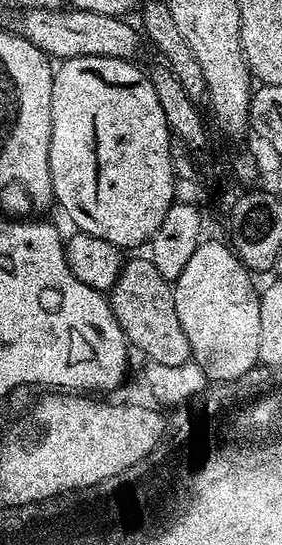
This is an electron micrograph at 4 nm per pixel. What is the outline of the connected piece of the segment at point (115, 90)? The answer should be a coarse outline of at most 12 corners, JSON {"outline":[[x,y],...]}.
{"outline":[[126,58],[58,63],[54,201],[76,231],[150,243],[173,137]]}

